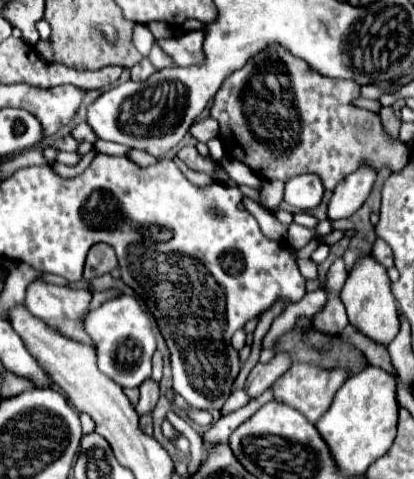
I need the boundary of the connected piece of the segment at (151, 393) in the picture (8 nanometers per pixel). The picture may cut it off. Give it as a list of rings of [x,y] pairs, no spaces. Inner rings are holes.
[[[147,379],[147,381],[139,387],[139,391],[141,391],[141,399],[139,399],[139,403],[135,405],[135,413],[141,417],[141,415],[153,411],[155,403],[157,403],[157,399],[159,399],[159,385],[157,385],[153,379]]]

